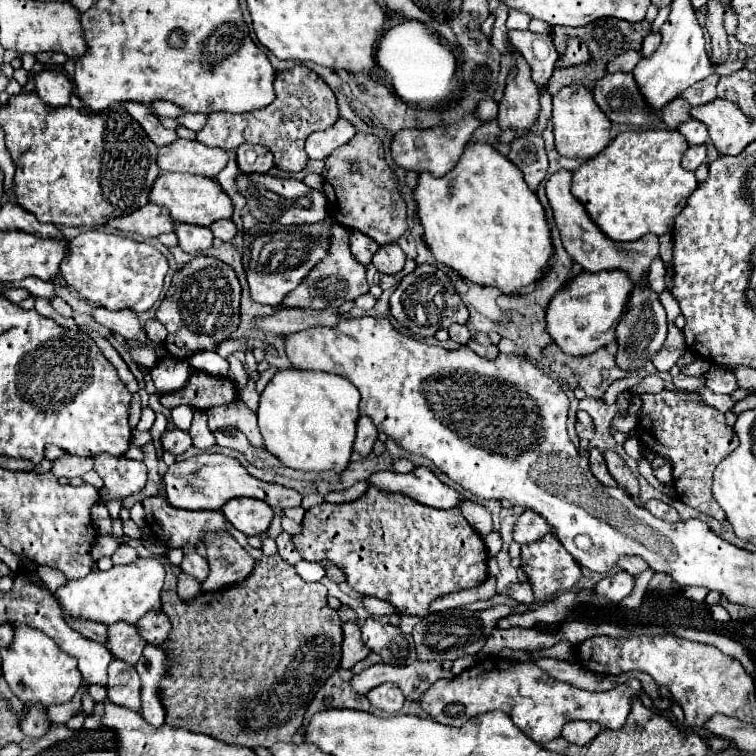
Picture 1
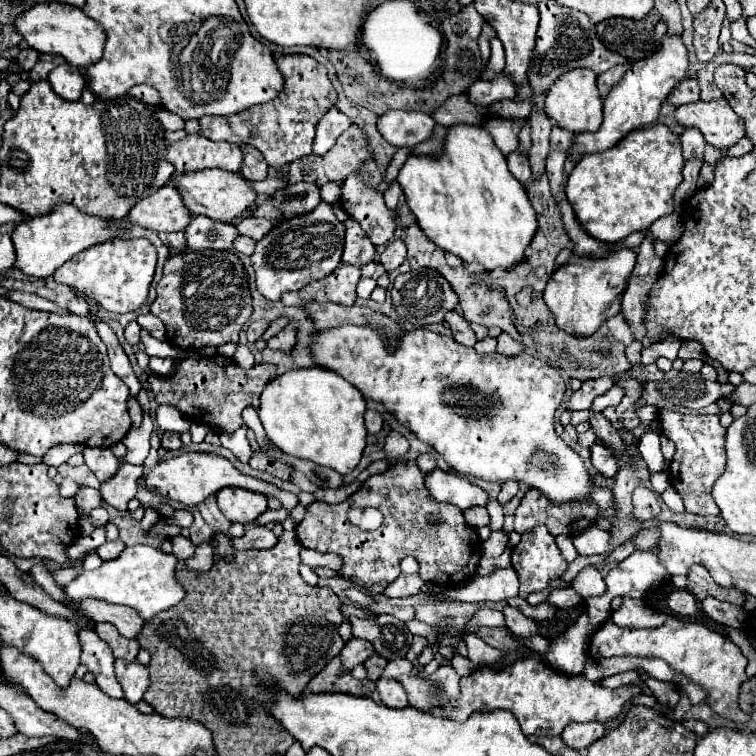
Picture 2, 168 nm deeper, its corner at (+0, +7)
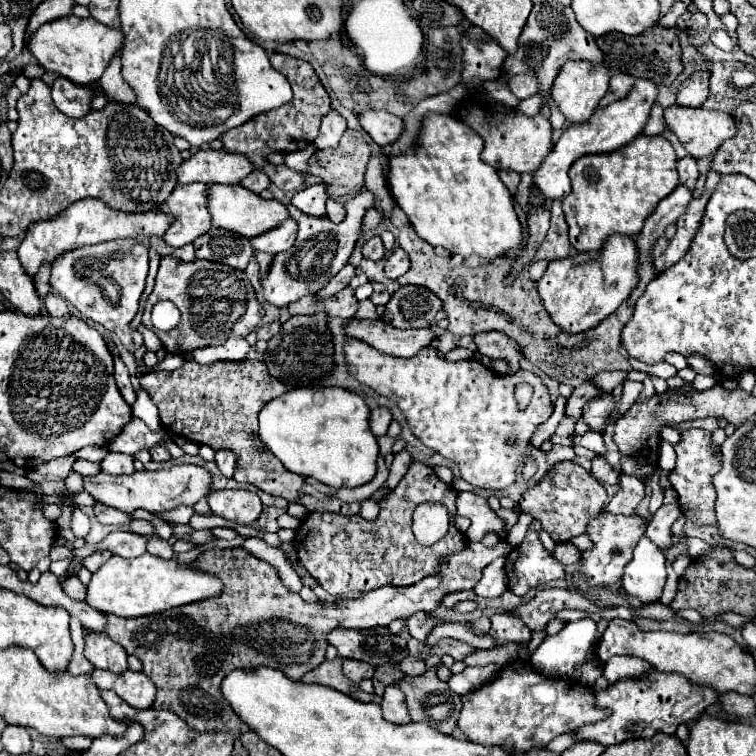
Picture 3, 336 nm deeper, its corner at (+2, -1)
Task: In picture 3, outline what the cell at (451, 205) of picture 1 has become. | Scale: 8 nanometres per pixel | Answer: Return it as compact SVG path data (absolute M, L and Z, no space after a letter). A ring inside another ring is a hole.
M431 113L423 119L421 135L417 147L389 161L389 189L395 203L405 211L417 235L433 247L445 247L451 255L461 255L463 259L479 255L485 263L507 255L511 249L519 249L523 243L523 227L513 207L513 197L503 187L499 173L481 161L483 139L467 127L463 121L451 115Z

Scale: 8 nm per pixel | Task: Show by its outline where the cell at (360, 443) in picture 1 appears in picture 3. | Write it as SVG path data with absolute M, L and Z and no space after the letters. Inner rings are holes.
M377 407L375 411L371 411L369 415L369 425L371 425L371 431L375 437L381 437L387 433L387 427L391 423L391 413L383 407Z

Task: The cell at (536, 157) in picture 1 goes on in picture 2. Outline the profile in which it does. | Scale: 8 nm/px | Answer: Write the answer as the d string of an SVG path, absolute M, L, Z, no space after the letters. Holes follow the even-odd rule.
M513 151L513 153L507 157L507 165L509 165L509 171L513 173L513 177L515 177L517 181L521 181L523 185L531 181L531 167L529 167L527 157L521 157L517 151Z

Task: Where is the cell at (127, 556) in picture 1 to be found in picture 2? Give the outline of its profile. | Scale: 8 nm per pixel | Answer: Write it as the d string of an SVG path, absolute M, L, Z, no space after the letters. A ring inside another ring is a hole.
M111 541L111 543L103 543L101 547L95 549L95 553L103 559L103 561L111 561L115 557L119 557L119 553L125 549L125 545L121 541Z

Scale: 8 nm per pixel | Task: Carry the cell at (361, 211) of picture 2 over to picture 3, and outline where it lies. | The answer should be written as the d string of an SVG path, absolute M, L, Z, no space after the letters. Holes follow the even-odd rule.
M371 237L369 241L365 241L363 245L363 257L371 259L371 261L379 261L385 257L385 247L381 237Z

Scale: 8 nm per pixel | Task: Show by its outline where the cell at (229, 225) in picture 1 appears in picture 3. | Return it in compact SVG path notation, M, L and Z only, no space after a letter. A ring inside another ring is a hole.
M289 217L279 227L273 227L269 233L265 231L263 235L257 235L255 239L249 239L249 241L251 241L253 249L275 255L275 253L281 253L281 251L287 251L293 247L297 229L299 229L297 221L293 217Z

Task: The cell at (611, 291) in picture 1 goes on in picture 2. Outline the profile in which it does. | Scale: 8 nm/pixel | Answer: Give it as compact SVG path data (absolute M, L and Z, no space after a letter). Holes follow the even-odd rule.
M615 249L605 257L573 255L569 263L557 267L543 291L543 299L549 311L553 313L557 327L561 327L571 335L591 335L593 331L597 331L601 323L619 313L623 291L627 287L627 279L633 267L635 267L633 249Z

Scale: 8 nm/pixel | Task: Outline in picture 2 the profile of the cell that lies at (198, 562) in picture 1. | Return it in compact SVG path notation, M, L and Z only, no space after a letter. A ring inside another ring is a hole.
M177 535L177 537L171 537L169 541L171 541L171 547L173 547L173 553L175 553L175 557L177 557L177 559L181 559L181 561L189 559L189 557L193 555L193 551L195 551L195 545L193 545L189 539L181 537L181 535Z

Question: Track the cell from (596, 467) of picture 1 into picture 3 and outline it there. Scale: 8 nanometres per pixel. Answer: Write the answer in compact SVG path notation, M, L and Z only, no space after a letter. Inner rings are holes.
M595 455L593 457L593 469L591 469L591 475L601 481L601 483L607 483L607 485L617 485L619 483L619 473L605 461L605 457L601 455Z

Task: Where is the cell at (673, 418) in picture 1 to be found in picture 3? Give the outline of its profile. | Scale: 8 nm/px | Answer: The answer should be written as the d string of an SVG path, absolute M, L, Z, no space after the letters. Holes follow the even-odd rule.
M683 429L681 441L675 443L677 465L669 473L669 481L679 495L679 507L683 515L695 525L715 525L715 487L711 485L711 477L719 473L721 453L711 443L711 433L705 429Z

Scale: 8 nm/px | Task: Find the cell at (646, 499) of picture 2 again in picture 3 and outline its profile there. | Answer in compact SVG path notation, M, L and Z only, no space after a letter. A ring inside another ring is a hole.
M601 511L595 519L589 521L587 533L591 535L595 547L583 553L585 565L581 567L581 573L585 575L587 585L591 589L597 585L611 585L621 579L623 567L633 559L633 549L637 541L643 537L645 527L647 527L647 521L639 515L611 515L607 511Z

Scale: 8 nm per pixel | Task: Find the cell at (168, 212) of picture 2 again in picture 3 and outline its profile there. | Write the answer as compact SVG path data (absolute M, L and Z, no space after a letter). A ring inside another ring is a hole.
M203 183L177 185L169 199L159 205L159 211L175 217L175 221L169 225L169 231L163 235L167 245L183 247L211 229L205 189L207 185Z

